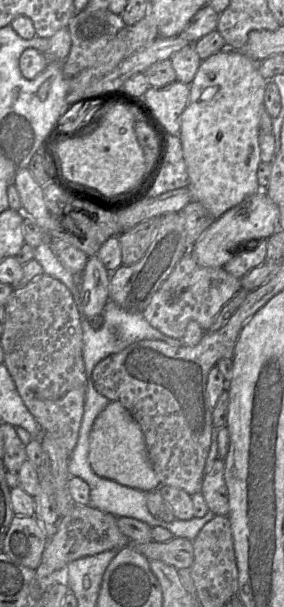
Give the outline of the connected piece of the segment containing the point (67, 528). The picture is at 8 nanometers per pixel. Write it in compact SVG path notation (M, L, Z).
M72 505L60 517L56 533L48 540L41 564L35 570L36 577L45 589L54 582L64 581L64 571L71 562L108 550L118 551L128 546L129 542L119 530L116 516L99 511L91 505Z

